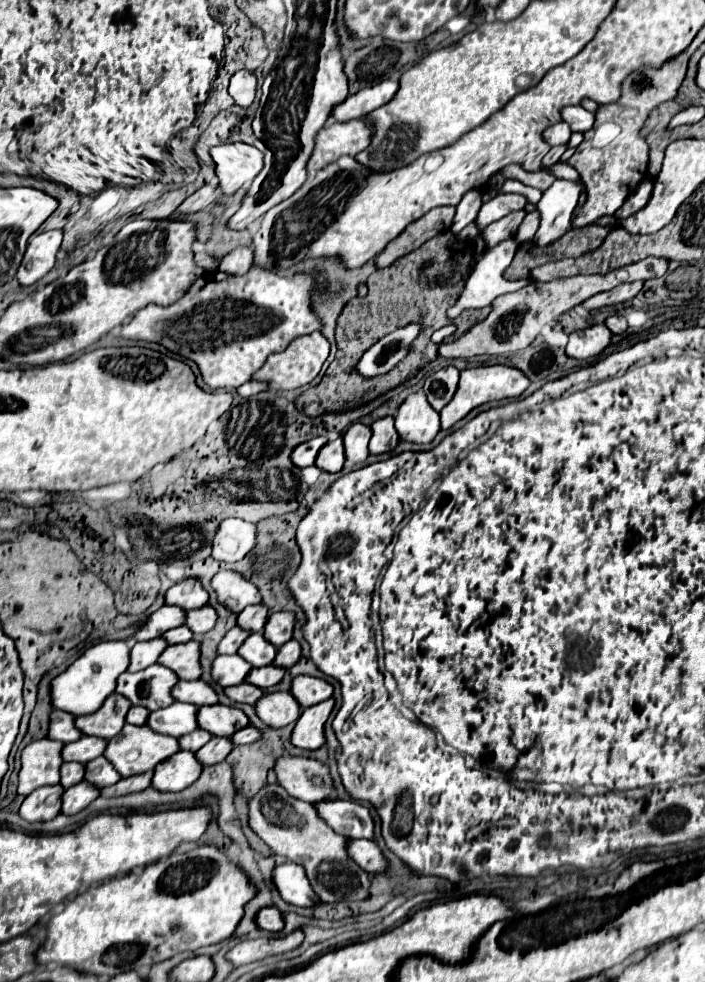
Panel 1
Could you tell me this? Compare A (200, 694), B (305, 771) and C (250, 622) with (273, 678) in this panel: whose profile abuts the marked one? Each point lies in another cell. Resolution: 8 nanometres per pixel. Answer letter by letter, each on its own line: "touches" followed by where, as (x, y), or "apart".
A: apart
B: apart
C: apart

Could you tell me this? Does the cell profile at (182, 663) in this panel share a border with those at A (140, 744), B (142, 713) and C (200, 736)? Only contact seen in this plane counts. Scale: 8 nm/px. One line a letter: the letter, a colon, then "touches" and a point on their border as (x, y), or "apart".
A: apart
B: apart
C: apart

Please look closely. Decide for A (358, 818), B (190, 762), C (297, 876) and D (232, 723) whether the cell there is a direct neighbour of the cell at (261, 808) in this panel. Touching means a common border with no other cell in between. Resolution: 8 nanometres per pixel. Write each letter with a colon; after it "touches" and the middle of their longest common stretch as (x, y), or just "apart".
A: touches (327, 823)
B: apart
C: touches (306, 876)
D: apart

